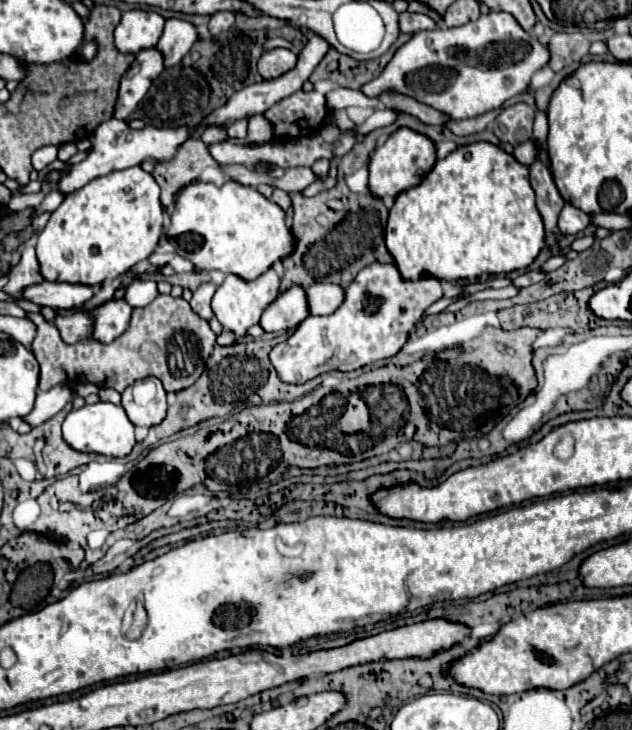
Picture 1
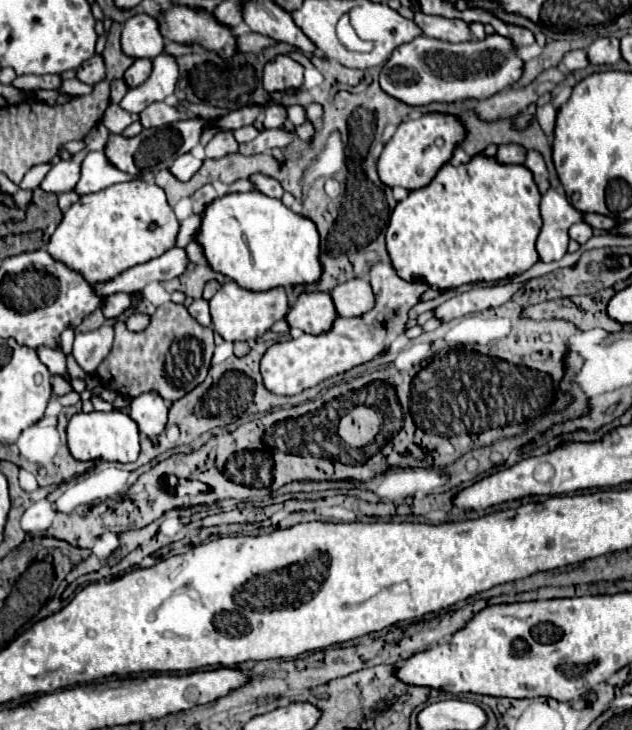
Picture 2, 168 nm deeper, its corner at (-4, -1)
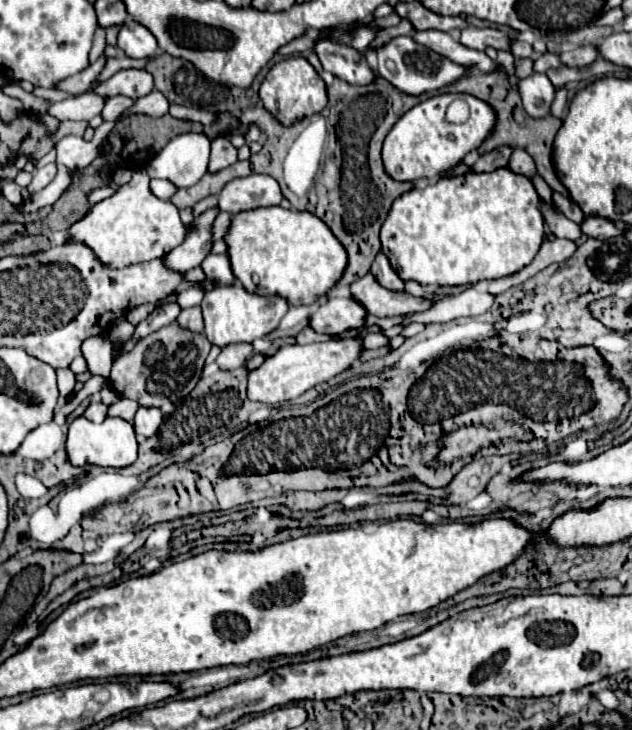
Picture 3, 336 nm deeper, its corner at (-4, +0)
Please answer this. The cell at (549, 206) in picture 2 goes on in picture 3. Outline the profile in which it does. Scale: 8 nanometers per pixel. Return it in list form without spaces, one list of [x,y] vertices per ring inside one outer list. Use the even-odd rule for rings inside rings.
[[[533,175],[533,177],[531,177],[531,183],[533,183],[535,191],[539,193],[539,197],[541,197],[543,201],[551,203],[551,187],[549,187],[549,185],[539,177],[539,175]]]

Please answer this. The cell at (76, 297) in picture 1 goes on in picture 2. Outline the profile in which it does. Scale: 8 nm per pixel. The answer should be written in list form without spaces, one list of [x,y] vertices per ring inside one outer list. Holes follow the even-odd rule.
[[[171,248],[159,258],[153,258],[145,264],[139,264],[139,266],[133,266],[111,280],[97,282],[93,286],[93,290],[97,292],[99,298],[107,298],[115,292],[135,294],[151,282],[163,282],[163,280],[171,280],[171,278],[179,276],[185,270],[185,266],[187,266],[185,250],[183,248]]]

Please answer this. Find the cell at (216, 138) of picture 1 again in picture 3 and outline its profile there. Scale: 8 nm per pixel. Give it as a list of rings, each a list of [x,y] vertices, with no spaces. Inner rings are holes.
[[[217,137],[211,141],[211,159],[209,159],[209,173],[221,171],[237,161],[237,149],[229,143],[227,137]]]

